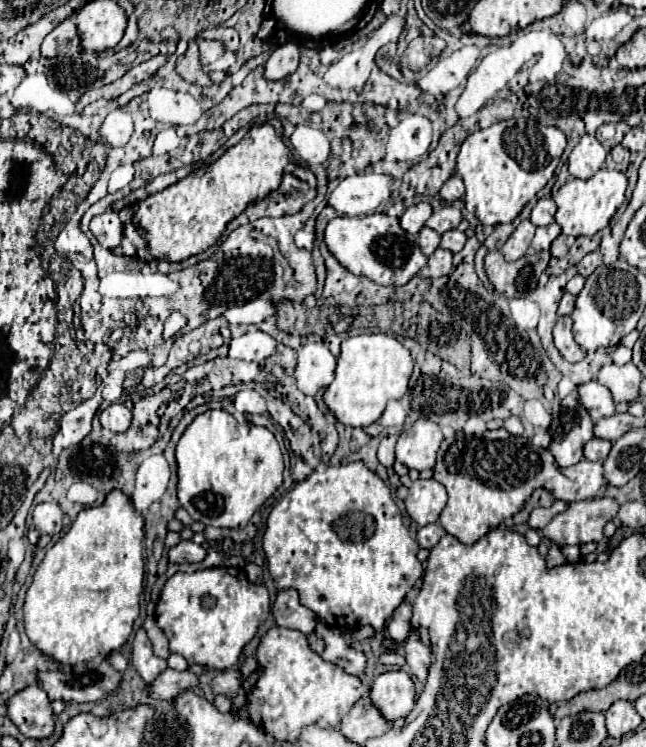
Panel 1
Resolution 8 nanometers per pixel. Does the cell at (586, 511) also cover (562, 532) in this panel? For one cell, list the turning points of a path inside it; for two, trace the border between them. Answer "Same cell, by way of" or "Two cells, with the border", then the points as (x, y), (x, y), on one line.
Same cell, by way of (569, 528)

